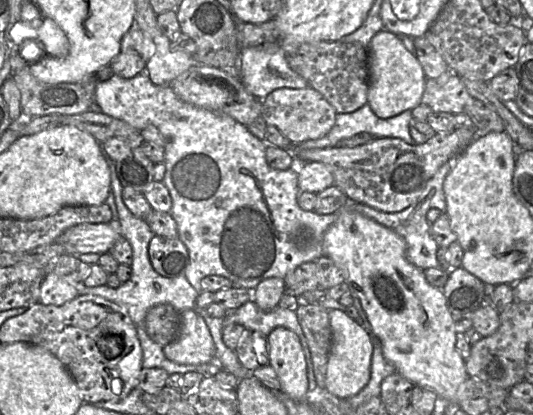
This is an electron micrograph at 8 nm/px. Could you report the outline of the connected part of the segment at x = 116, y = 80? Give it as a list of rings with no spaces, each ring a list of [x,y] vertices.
[[[145,68],[133,78],[113,74],[108,80],[98,81],[95,103],[103,113],[125,121],[138,131],[154,125],[164,136],[166,171],[162,182],[171,197],[170,213],[176,222],[178,237],[189,253],[185,277],[197,292],[202,292],[200,282],[208,275],[225,277],[234,287],[253,291],[263,280],[271,277],[285,280],[299,265],[324,256],[323,237],[338,213],[318,214],[299,207],[298,168],[304,163],[299,158],[293,156],[289,169],[271,168],[266,160],[268,144],[255,137],[246,125],[225,113],[182,101],[170,86],[154,84]]]

